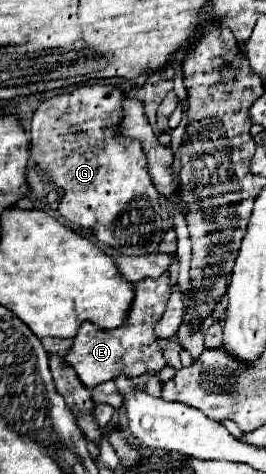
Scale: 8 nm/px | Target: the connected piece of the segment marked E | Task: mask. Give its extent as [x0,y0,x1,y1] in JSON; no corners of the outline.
[64,273,170,387]

